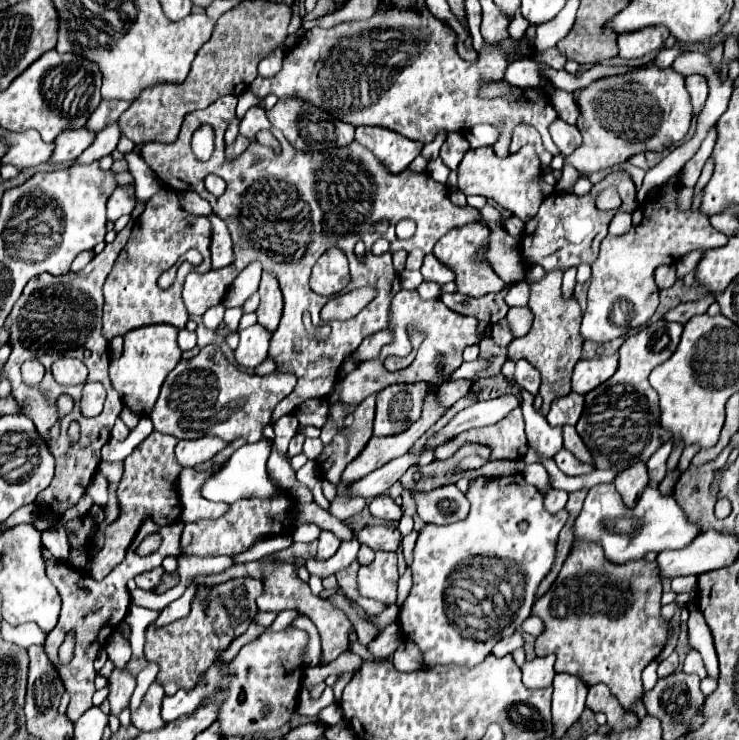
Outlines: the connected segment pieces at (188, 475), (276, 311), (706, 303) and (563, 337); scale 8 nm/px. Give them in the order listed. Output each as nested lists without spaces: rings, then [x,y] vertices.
[[[224,463],[222,465],[212,465],[210,469],[204,469],[204,471],[196,471],[196,469],[188,467],[188,469],[184,469],[180,473],[180,479],[178,479],[180,485],[178,485],[178,489],[180,489],[182,507],[184,507],[182,509],[184,511],[184,515],[182,515],[184,521],[218,519],[218,517],[222,517],[224,513],[230,511],[230,505],[226,505],[226,503],[214,503],[214,501],[202,497],[202,485],[204,485],[204,481],[210,475],[218,473],[222,467],[224,467]]]
[[[262,273],[262,283],[258,293],[260,293],[260,305],[256,309],[258,323],[272,333],[282,317],[282,293],[278,281],[270,273]]]
[[[707,295],[702,300],[696,302],[682,303],[682,305],[674,307],[674,309],[670,309],[670,311],[664,315],[664,319],[666,319],[666,321],[676,321],[676,323],[682,323],[682,325],[684,325],[684,323],[690,321],[690,317],[706,313],[713,302],[713,298]]]
[[[550,271],[546,273],[546,277],[538,283],[530,285],[530,303],[528,307],[534,313],[534,325],[530,329],[530,333],[526,337],[516,337],[510,345],[508,345],[508,357],[518,361],[518,359],[528,359],[542,375],[542,385],[540,385],[540,395],[544,399],[540,413],[548,415],[550,411],[550,403],[558,397],[564,397],[566,393],[570,393],[570,375],[572,375],[572,367],[576,365],[576,361],[580,359],[582,353],[582,335],[580,335],[580,321],[582,321],[582,313],[580,307],[576,303],[576,299],[562,299],[562,291],[560,291],[560,283],[562,283],[562,271]]]

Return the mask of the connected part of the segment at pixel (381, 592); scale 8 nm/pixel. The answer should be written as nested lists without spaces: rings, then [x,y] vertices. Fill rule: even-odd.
[[[376,551],[372,563],[362,565],[358,571],[358,591],[364,597],[378,599],[386,605],[396,603],[396,553],[394,551]]]

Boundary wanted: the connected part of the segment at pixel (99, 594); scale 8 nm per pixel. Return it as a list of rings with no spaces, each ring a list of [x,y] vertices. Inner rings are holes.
[[[150,517],[142,521],[142,529],[138,529],[134,543],[130,543],[126,557],[122,559],[120,565],[116,565],[112,569],[112,573],[108,573],[108,577],[104,577],[102,581],[94,581],[92,577],[86,575],[86,571],[82,573],[80,569],[70,569],[66,567],[62,561],[46,561],[46,575],[52,581],[52,585],[58,589],[60,597],[62,597],[62,611],[60,611],[60,619],[58,625],[54,627],[52,635],[46,637],[44,643],[44,651],[48,655],[48,659],[54,663],[56,671],[60,673],[60,679],[64,683],[66,693],[70,695],[70,705],[66,711],[66,717],[76,723],[80,719],[80,715],[92,707],[92,695],[94,695],[94,677],[96,677],[96,669],[94,669],[94,661],[98,651],[104,647],[104,643],[108,641],[108,637],[114,633],[114,629],[118,627],[120,621],[124,621],[128,607],[130,607],[130,591],[126,587],[126,583],[136,577],[142,571],[150,571],[158,565],[162,565],[164,557],[168,555],[178,555],[180,553],[180,533],[182,533],[182,525],[184,523],[174,523],[168,527],[158,527]],[[150,533],[160,533],[162,535],[162,545],[158,551],[150,553],[148,557],[138,557],[136,555],[136,547],[140,545],[140,539],[144,539]],[[74,629],[76,631],[76,649],[74,649],[74,659],[68,665],[60,665],[58,663],[58,647],[64,641],[64,635]]]

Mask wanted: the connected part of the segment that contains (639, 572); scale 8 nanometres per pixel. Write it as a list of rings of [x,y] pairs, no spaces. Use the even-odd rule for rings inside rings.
[[[576,541],[572,555],[564,561],[564,567],[550,589],[534,603],[532,613],[538,615],[544,623],[542,635],[536,639],[536,655],[546,657],[548,653],[556,655],[556,673],[572,673],[578,675],[586,685],[604,683],[610,687],[612,695],[620,701],[624,709],[630,709],[634,703],[640,701],[644,693],[642,685],[642,671],[644,667],[660,655],[670,623],[666,623],[660,615],[660,597],[662,597],[662,583],[658,577],[658,567],[648,561],[628,561],[626,565],[614,565],[606,561],[602,547],[590,541]],[[580,605],[622,605],[624,609],[618,615],[612,613],[590,613]]]

